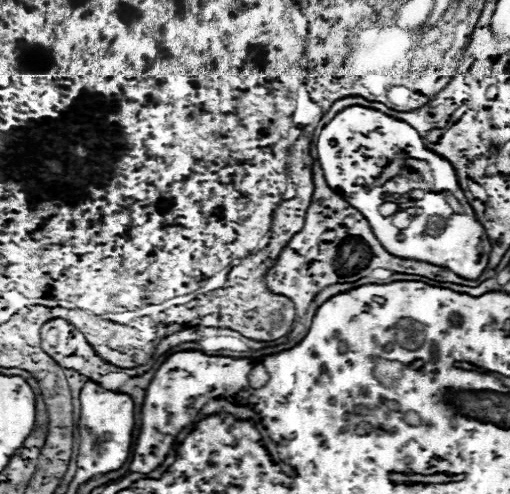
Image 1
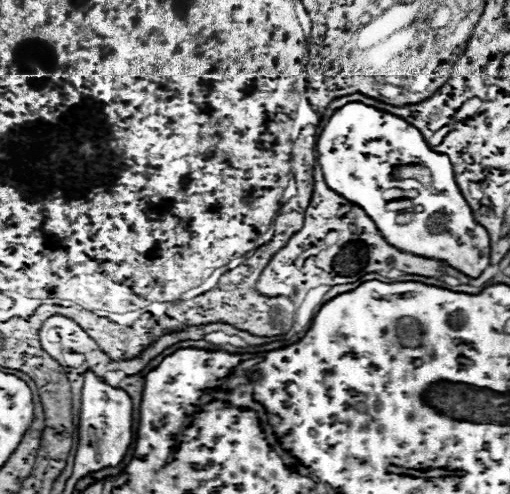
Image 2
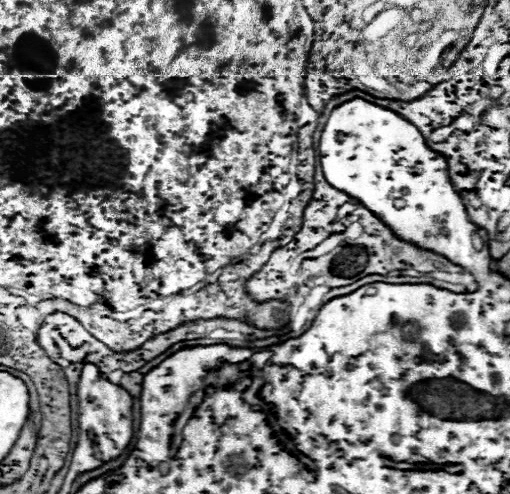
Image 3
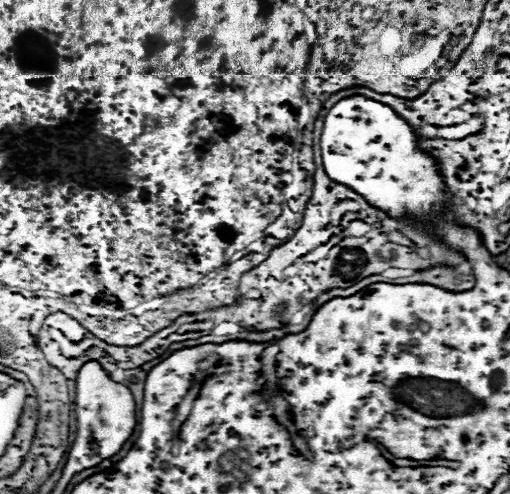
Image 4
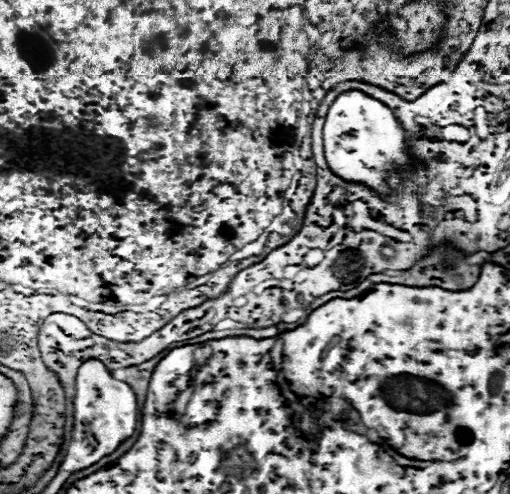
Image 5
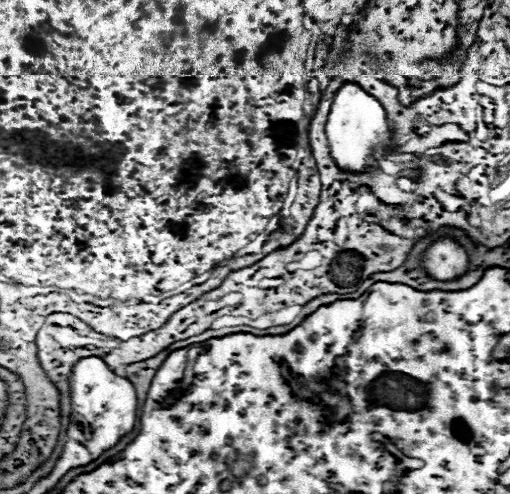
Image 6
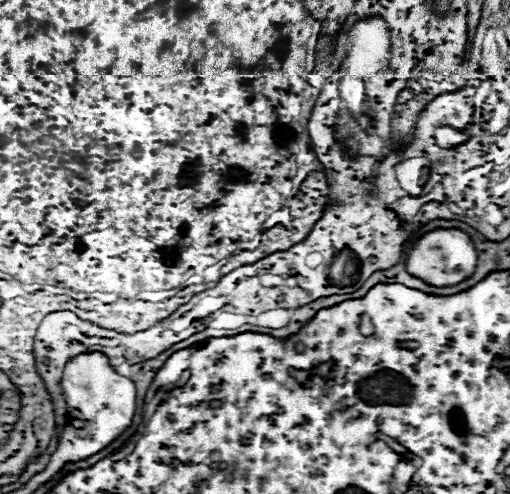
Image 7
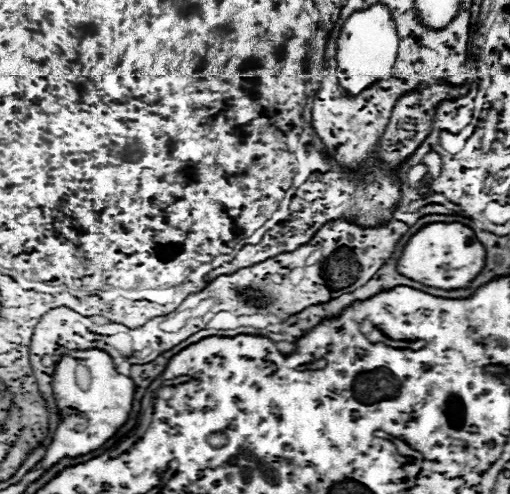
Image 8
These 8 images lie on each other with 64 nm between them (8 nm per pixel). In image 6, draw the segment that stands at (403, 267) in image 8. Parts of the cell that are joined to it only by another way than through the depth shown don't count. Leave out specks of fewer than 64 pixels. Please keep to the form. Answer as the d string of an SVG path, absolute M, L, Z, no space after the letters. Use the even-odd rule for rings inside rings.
M440 238L428 248L424 264L434 278L452 280L466 272L468 252L452 238Z

